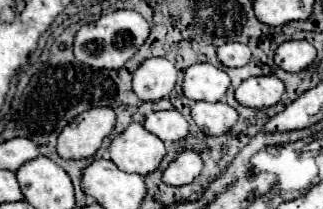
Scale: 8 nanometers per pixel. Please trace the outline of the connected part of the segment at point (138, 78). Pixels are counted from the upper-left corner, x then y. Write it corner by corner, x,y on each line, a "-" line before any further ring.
151,57
133,73
133,91
143,101
157,101
169,97
175,87
177,69
165,57

